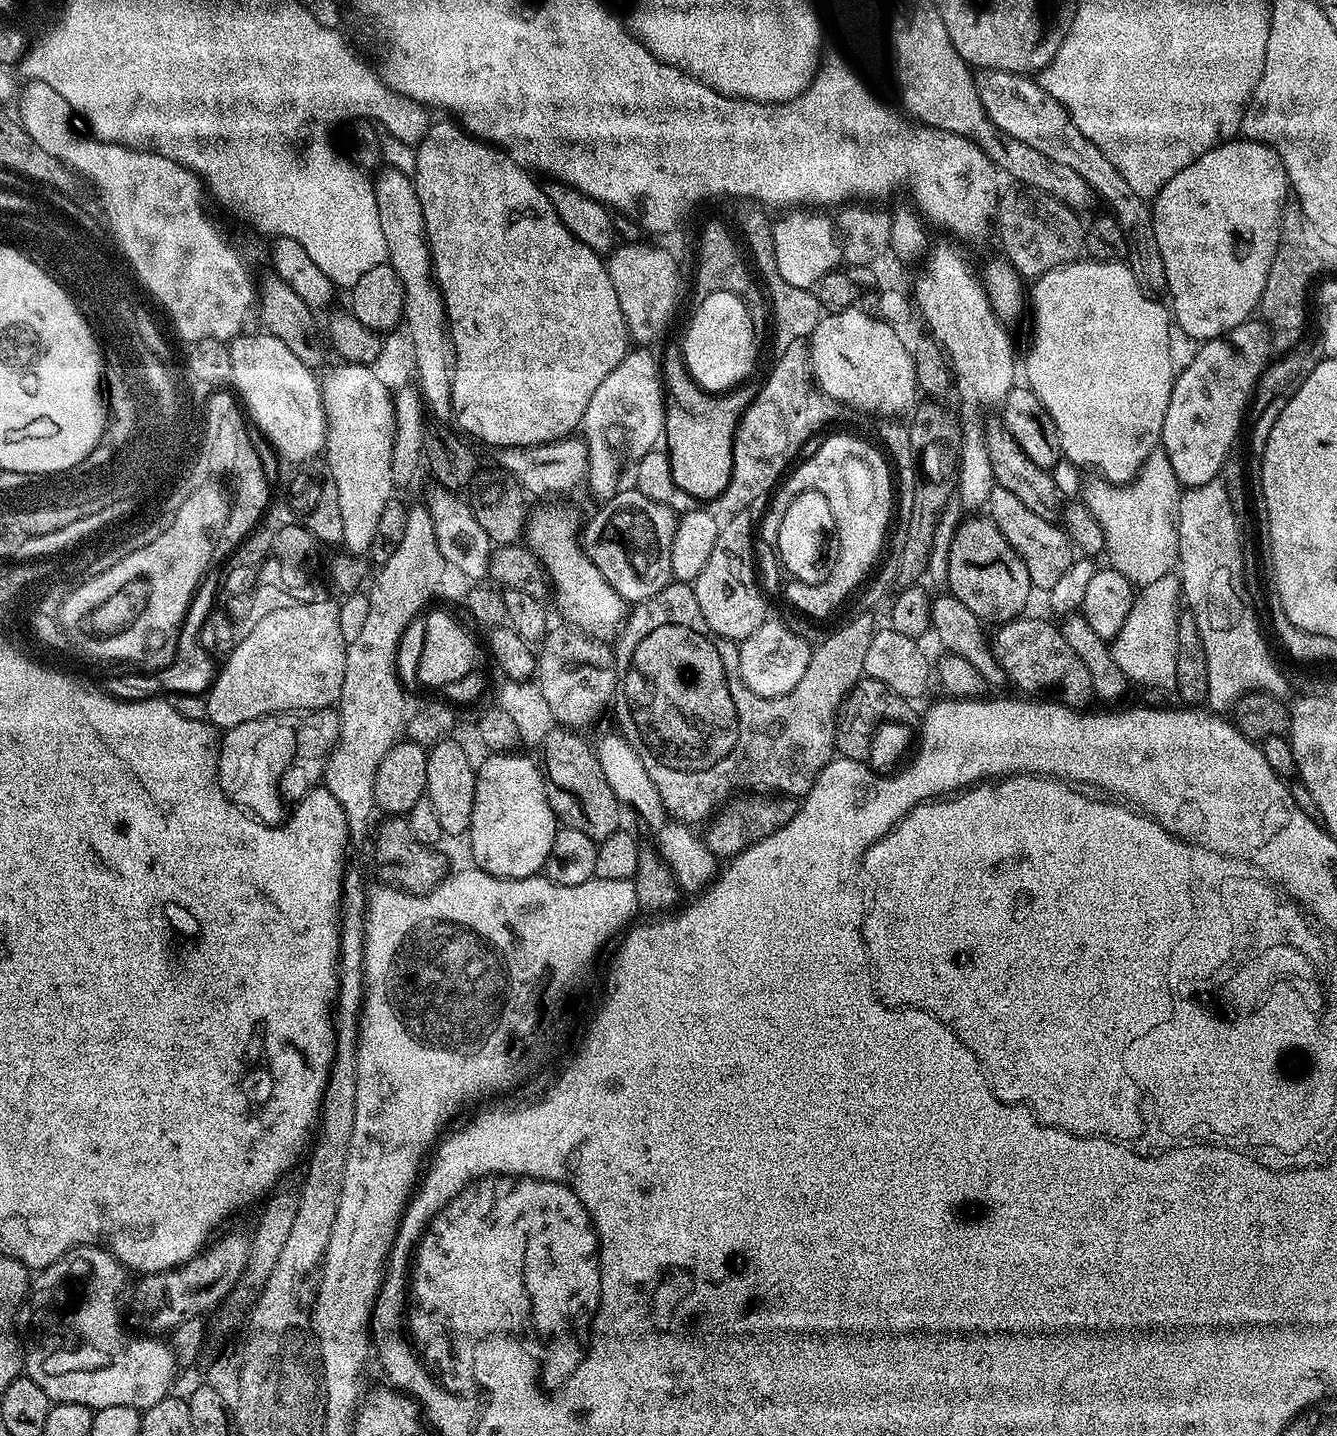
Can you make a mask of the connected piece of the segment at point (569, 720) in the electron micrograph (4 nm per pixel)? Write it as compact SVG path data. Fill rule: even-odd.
M553 627L540 642L536 683L557 725L569 730L584 730L580 728L592 725L601 716L612 696L615 697L618 688L616 660L605 641L563 627Z

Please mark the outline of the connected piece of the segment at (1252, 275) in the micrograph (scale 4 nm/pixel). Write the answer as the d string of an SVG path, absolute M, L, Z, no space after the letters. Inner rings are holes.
M1236 139L1216 143L1202 158L1190 162L1186 170L1178 170L1150 204L1154 235L1165 267L1166 296L1172 299L1171 314L1181 333L1197 342L1219 340L1259 309L1268 259L1276 250L1270 246L1278 246L1280 241L1276 235L1276 207L1290 196L1288 175L1280 167L1275 150L1257 140Z

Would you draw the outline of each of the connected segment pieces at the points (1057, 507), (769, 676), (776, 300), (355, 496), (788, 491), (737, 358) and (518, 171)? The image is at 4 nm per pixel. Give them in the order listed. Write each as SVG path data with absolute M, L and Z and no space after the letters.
M1003 419L983 421L982 429L986 454L990 454L990 470L994 470L995 487L1010 490L1010 494L1015 494L1029 510L1034 510L1038 518L1059 521L1062 516L1062 499L1060 500L1060 488L1052 477L1053 473L1038 466L1038 462L1030 462L1030 458L1026 458L1026 450L1022 450L1022 446L1014 442L1014 434L1010 434Z
M775 618L764 621L754 634L739 641L740 677L745 686L755 696L784 696L798 682L802 682L802 674L806 674L810 662L812 648L800 636L795 636L784 624L779 624Z
M745 200L739 206L741 208L736 212L736 224L744 231L744 240L756 259L756 268L764 275L768 292L772 295L772 324L776 327L777 349L783 350L790 346L790 342L807 341L822 318L822 309L815 291L809 290L807 294L802 294L802 288L792 290L792 285L786 286L786 280L779 274L778 263L775 262L774 220L754 200Z
M347 362L337 365L320 380L320 398L324 403L326 425L324 452L330 474L334 474L334 486L338 486L338 507L342 509L342 530L347 537L347 547L353 553L364 554L369 551L383 507L394 492L391 484L391 450L395 440L395 411L392 409L391 393L386 386L382 386L369 365Z
M832 436L817 446L816 453L809 460L803 460L787 473L786 479L775 489L767 505L764 528L768 534L775 533L782 522L782 514L788 508L788 501L803 492L817 492L826 498L826 502L830 502L838 541L832 572L821 584L792 580L784 588L785 598L802 615L820 620L830 615L860 583L863 585L873 575L872 563L879 558L884 548L884 536L886 540L894 519L894 472L885 453L883 456L874 445L856 436Z
M716 292L710 294L704 300L695 305L696 313L692 316L692 321L688 324L688 329L684 332L682 339L682 355L684 364L688 367L688 372L692 379L702 388L710 392L727 392L749 379L752 367L756 364L756 332L752 329L752 316L748 313L748 308L739 295L734 293Z
M440 120L437 124L436 121L429 123L428 133L415 145L414 181L418 201L422 204L425 234L431 248L432 271L445 302L447 325L456 347L457 369L454 373L452 396L454 424L465 437L473 436L484 444L493 444L493 449L496 450L553 444L556 440L571 437L579 429L594 390L598 389L606 376L629 353L630 337L626 318L622 318L622 306L618 306L618 294L614 294L614 282L610 282L607 263L594 250L590 250L590 246L578 242L578 238L574 238L574 234L566 230L562 218L558 218L554 206L550 206L550 198L546 198L543 187L539 183L536 185L537 177L529 169L515 164L499 148L477 140L475 136L465 132L459 123L448 120Z

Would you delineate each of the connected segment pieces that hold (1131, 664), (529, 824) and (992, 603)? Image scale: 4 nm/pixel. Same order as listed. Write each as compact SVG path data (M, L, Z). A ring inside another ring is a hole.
M1177 573L1162 575L1157 581L1143 585L1133 597L1130 614L1122 624L1110 647L1112 657L1131 683L1175 689L1177 682L1177 626L1179 624L1182 589Z
M492 754L487 757L489 760L484 760L481 764L479 761L478 767L476 768L476 785L474 786L474 808L470 814L470 826L466 833L466 841L468 840L469 846L472 847L471 863L475 865L475 867L481 868L484 872L489 872L491 876L501 876L502 878L510 878L511 880L535 876L543 869L546 858L550 854L550 846L554 846L554 834L558 827L554 810L546 798L543 771L538 767L535 759L533 759L534 761L527 760L524 756L516 755L517 754Z
M980 514L973 520L961 519L950 542L947 591L966 606L982 622L993 620L993 625L1006 624L1021 615L1020 612L1034 595L1032 579L1018 554L1002 538L1002 530L991 518Z

